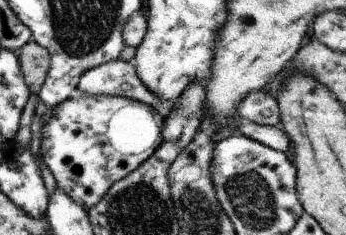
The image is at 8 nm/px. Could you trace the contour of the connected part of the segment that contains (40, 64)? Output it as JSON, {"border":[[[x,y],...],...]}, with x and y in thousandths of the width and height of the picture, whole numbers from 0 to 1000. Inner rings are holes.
{"border":[[[90,174],[61,204],[66,319],[75,323],[78,366],[90,374],[90,396],[113,396],[124,357],[139,336],[145,298],[145,234],[133,209]]]}

